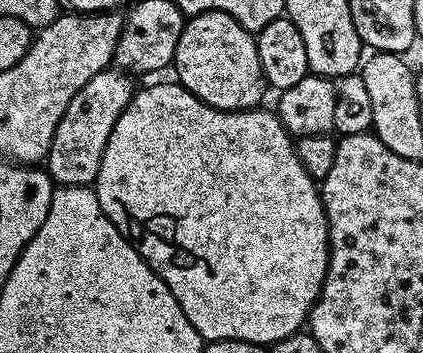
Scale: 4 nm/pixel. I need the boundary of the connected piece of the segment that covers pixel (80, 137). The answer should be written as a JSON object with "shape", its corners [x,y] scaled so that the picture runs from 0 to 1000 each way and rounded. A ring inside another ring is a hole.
{"shape":[[[255,190],[220,212],[220,224],[210,224],[210,235],[201,235],[173,280],[163,280],[163,303],[154,303],[154,326],[144,326],[135,371],[125,371],[125,405],[106,459],[106,487],[132,527],[222,527],[239,484],[239,450],[258,405],[258,382],[324,261],[324,241],[310,229],[317,229],[312,210]]]}

